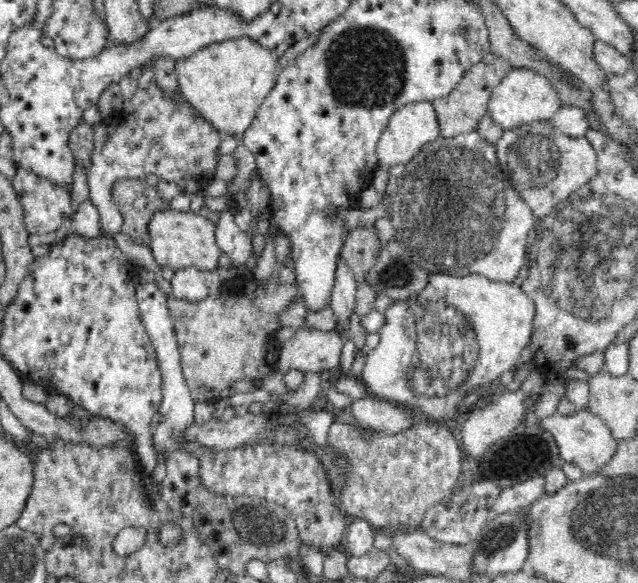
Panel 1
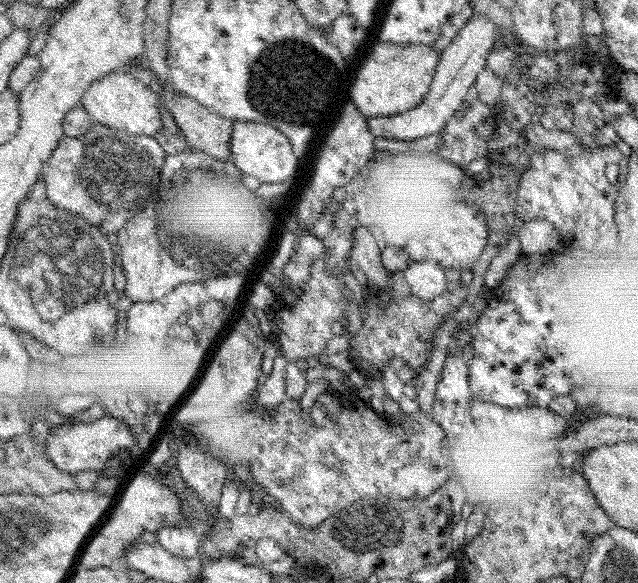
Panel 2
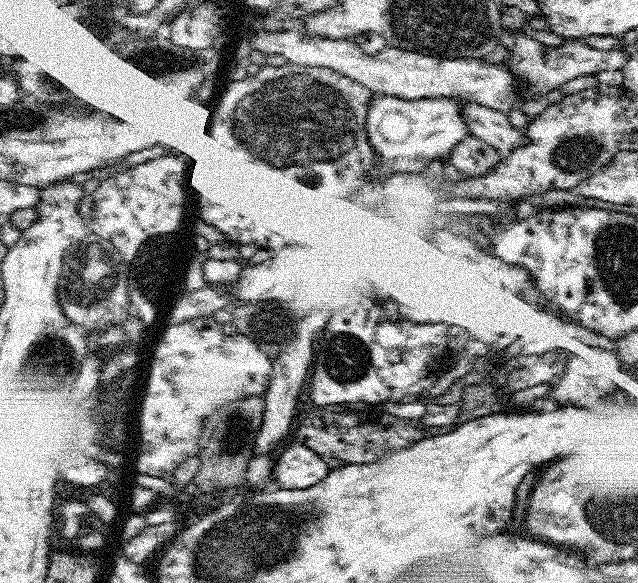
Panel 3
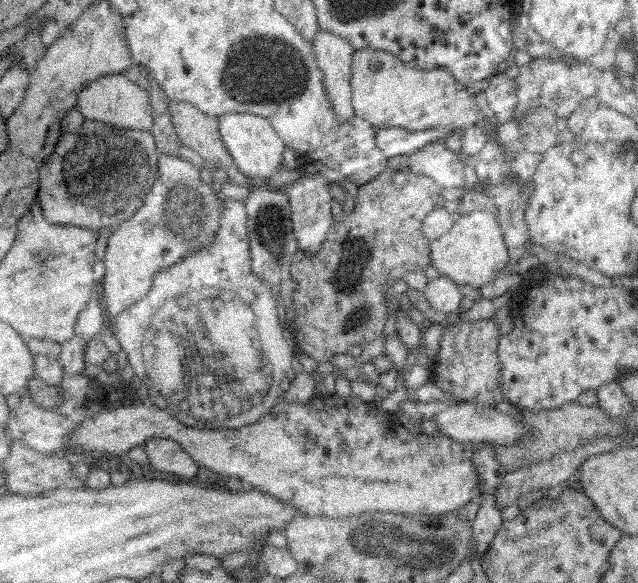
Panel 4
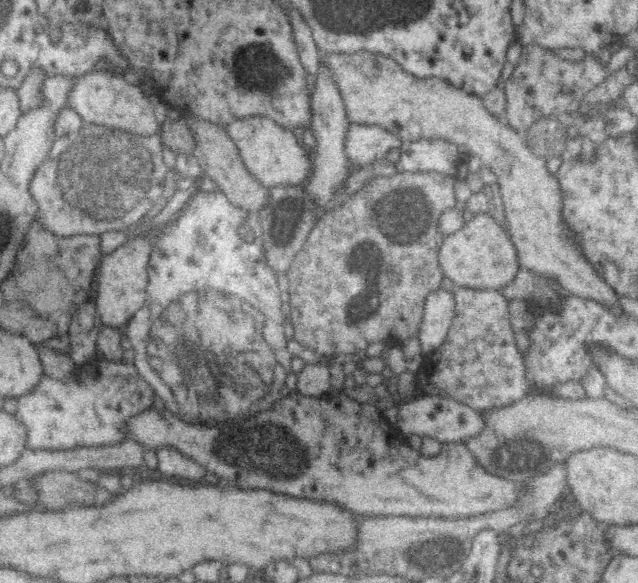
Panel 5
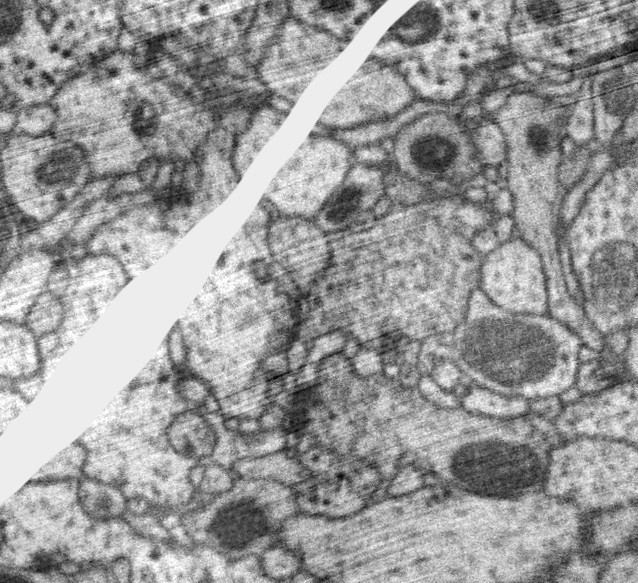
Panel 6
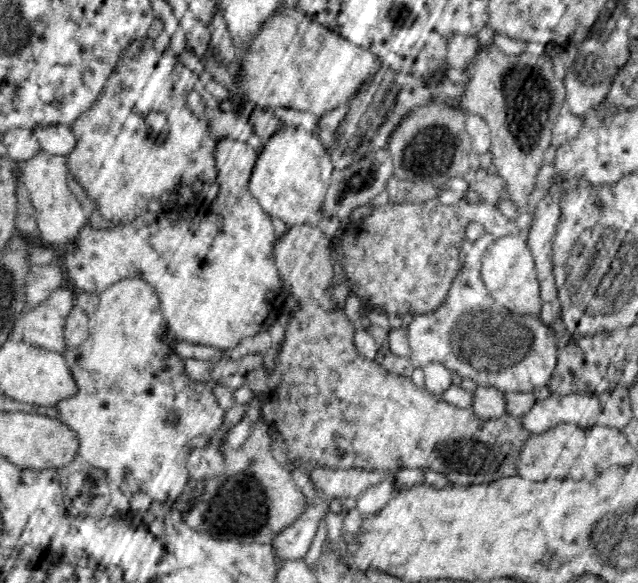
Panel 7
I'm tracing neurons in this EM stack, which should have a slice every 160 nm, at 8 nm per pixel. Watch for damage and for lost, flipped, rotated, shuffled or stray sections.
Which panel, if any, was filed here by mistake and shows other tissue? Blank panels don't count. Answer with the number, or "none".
3

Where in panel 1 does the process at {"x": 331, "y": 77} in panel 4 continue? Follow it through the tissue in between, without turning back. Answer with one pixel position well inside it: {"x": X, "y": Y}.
{"x": 38, "y": 96}

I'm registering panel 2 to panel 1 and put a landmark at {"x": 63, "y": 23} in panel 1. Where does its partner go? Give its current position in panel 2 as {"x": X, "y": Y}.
{"x": 554, "y": 12}

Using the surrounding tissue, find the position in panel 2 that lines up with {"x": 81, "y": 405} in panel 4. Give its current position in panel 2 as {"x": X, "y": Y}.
{"x": 94, "y": 412}

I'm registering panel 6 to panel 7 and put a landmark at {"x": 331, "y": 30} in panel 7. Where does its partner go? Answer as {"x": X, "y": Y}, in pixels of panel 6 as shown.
{"x": 322, "y": 22}

